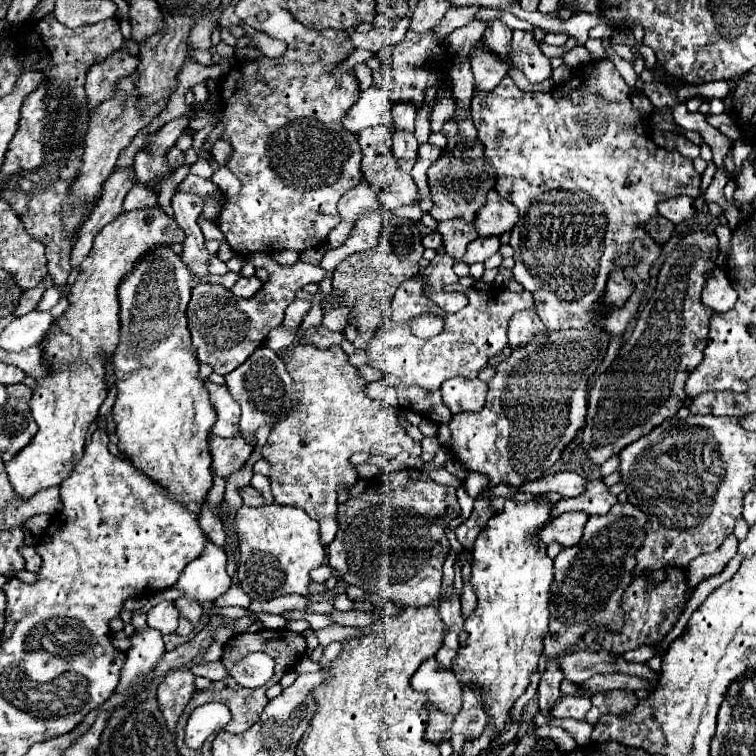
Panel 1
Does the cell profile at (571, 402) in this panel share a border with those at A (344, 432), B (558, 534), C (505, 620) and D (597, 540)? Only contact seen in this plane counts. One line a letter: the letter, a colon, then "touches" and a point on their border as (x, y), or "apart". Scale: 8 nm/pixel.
A: apart
B: apart
C: touches (480, 532)
D: apart

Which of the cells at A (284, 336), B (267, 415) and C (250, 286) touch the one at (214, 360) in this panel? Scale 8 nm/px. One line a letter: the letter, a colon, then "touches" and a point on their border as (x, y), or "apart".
A: touches (270, 331)
B: touches (244, 361)
C: touches (245, 297)

